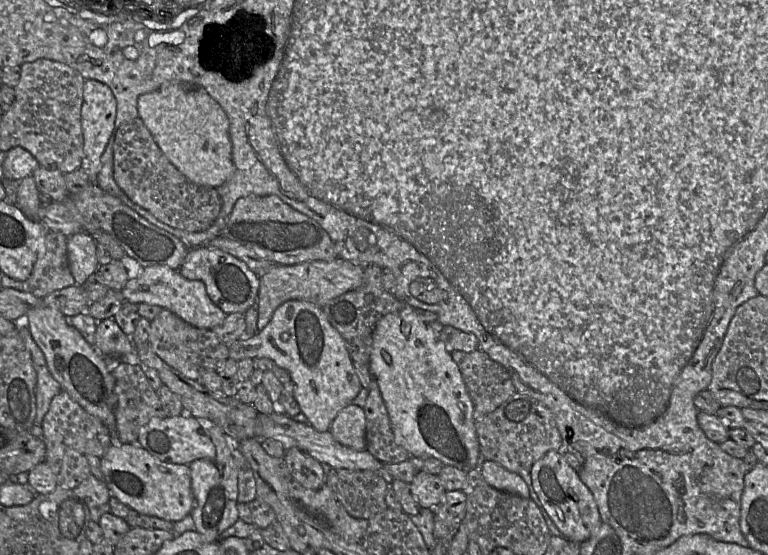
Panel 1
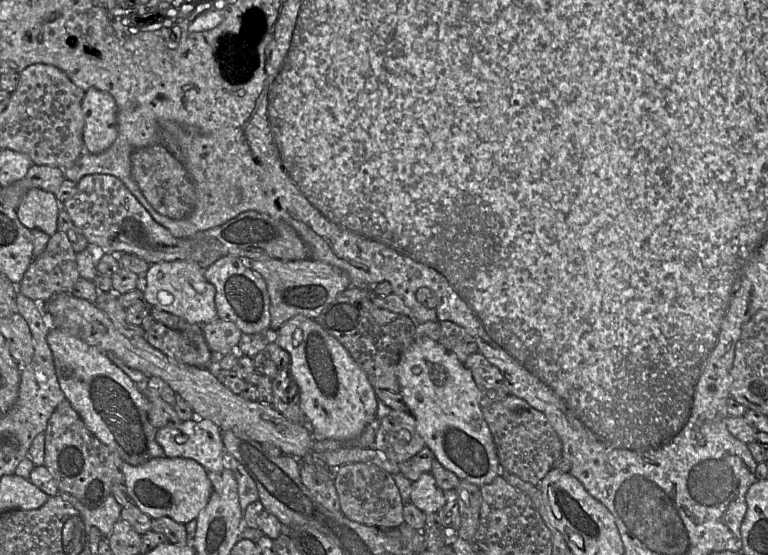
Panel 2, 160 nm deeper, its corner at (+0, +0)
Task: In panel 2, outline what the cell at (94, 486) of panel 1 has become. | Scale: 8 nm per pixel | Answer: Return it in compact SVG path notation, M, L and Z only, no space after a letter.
M60 491L58 495L77 509L91 527L97 527L104 538L108 538L111 535L115 523L121 519L121 510L123 507L116 501L112 494L96 508L87 507L72 494Z

